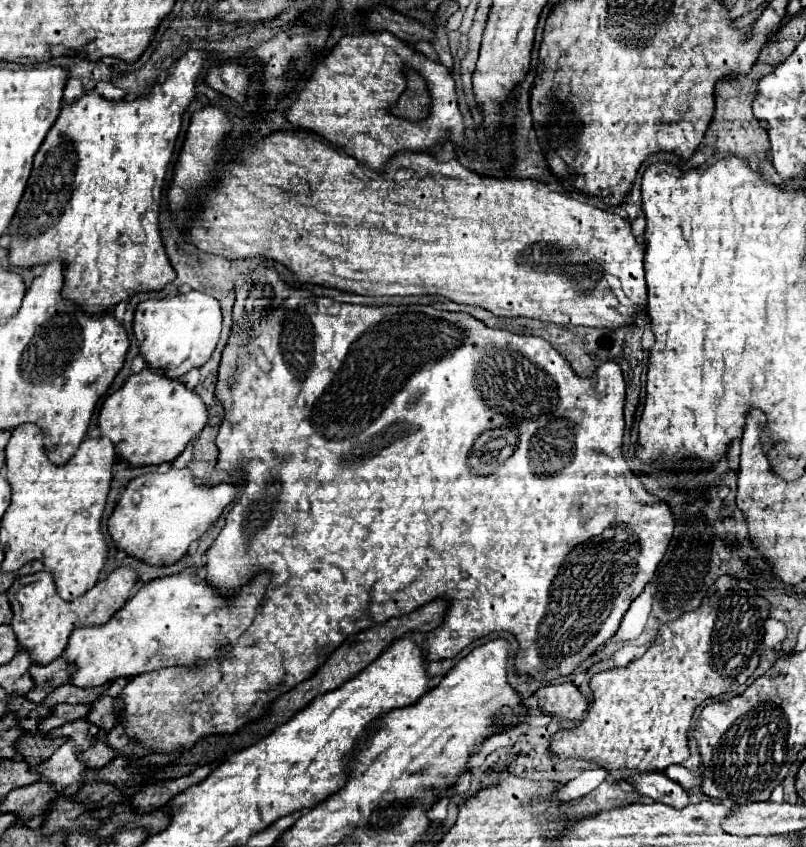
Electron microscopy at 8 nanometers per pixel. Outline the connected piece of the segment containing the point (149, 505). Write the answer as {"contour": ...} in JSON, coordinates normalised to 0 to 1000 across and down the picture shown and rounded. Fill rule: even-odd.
{"contour":[[[211,554],[208,558],[181,558],[156,573],[149,594],[134,613],[134,629],[146,651],[191,669],[206,669],[226,660],[233,643],[248,636],[273,610],[278,599],[293,587],[295,575],[273,570],[266,575],[243,573],[236,554]]]}

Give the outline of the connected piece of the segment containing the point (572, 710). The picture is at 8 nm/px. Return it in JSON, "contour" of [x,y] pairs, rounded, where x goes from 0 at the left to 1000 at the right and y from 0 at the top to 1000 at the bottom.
{"contour":[[[687,806],[665,816],[670,839],[695,849],[715,851],[725,844],[730,828],[712,806]]]}

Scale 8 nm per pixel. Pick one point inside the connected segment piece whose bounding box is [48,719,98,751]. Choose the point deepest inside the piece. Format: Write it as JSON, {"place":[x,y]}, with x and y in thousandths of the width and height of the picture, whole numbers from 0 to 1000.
{"place":[100,864]}

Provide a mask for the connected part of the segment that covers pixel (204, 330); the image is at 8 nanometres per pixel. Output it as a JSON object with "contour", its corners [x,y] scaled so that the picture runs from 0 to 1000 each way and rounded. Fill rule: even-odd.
{"contour":[[[236,344],[231,348],[216,348],[208,353],[184,353],[176,355],[166,370],[164,391],[171,403],[174,419],[189,438],[199,438],[208,447],[223,447],[241,433],[251,433],[273,398],[275,370],[266,351],[248,344]]]}

